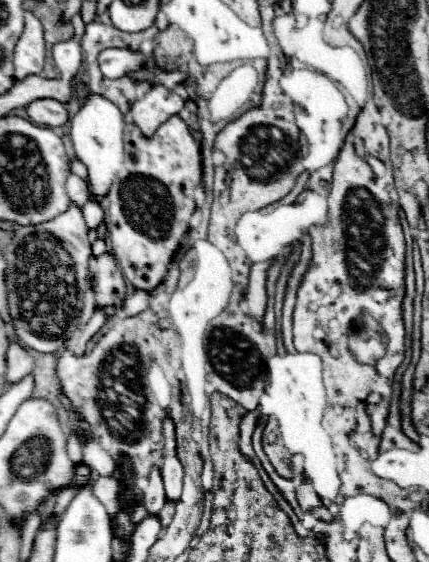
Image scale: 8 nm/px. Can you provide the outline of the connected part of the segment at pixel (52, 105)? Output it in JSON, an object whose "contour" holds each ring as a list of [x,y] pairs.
{"contour":[[[35,100],[25,108],[25,112],[27,112],[27,118],[37,126],[55,128],[55,126],[67,124],[69,120],[65,106],[57,100]]]}

